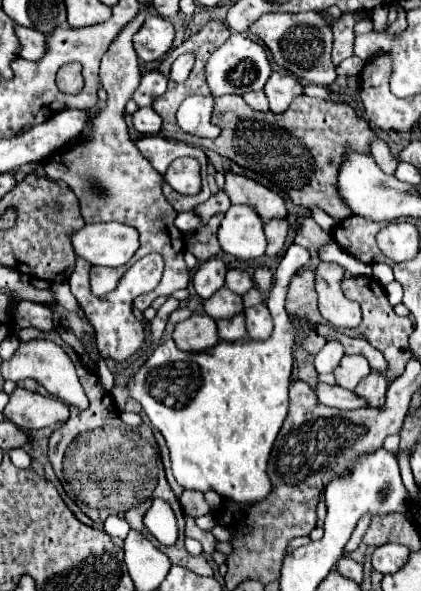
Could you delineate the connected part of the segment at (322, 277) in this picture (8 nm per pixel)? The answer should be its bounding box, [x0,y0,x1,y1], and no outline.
[316,262,362,328]

